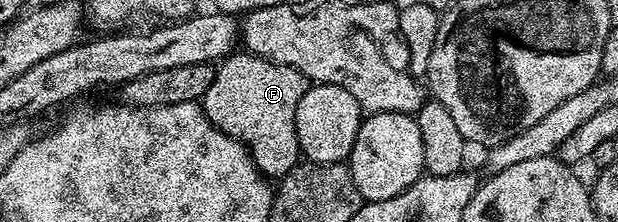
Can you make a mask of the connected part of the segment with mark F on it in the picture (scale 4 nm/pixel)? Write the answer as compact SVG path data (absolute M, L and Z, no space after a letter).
M232 53L215 67L213 85L205 89L201 100L203 112L211 124L221 133L239 139L247 146L251 156L259 164L262 175L278 181L289 174L301 162L301 152L297 141L297 104L305 97L309 86L308 79L297 69L284 63L274 63L250 53Z

